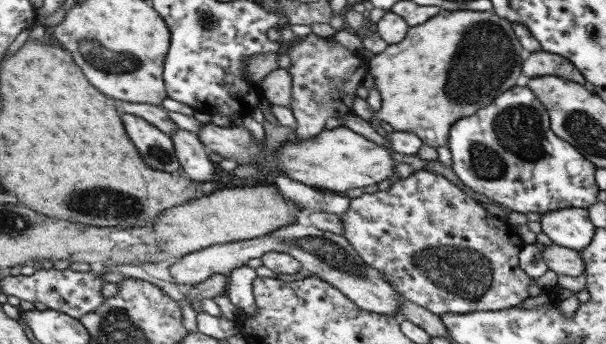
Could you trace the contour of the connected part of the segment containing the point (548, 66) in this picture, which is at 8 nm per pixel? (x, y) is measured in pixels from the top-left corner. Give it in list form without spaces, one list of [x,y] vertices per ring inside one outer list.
[[[541,49],[531,52],[521,65],[521,74],[527,78],[543,77],[553,75],[567,81],[574,81],[583,85],[584,78],[576,68],[571,66],[567,59],[558,55],[547,53]]]

